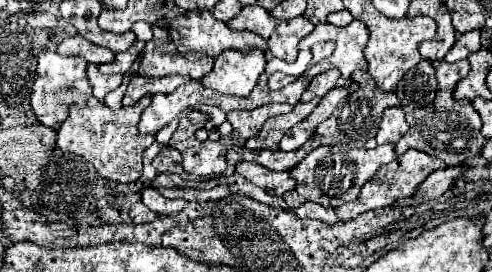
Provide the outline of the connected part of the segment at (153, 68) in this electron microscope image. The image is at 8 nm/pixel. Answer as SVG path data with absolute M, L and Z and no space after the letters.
M154 27L154 33L164 33L164 35L154 35L146 43L146 47L142 51L140 69L138 69L138 73L142 77L186 75L186 77L198 81L208 71L212 71L212 63L214 63L212 57L202 57L198 61L188 61L176 51L176 45L172 43L166 29Z

